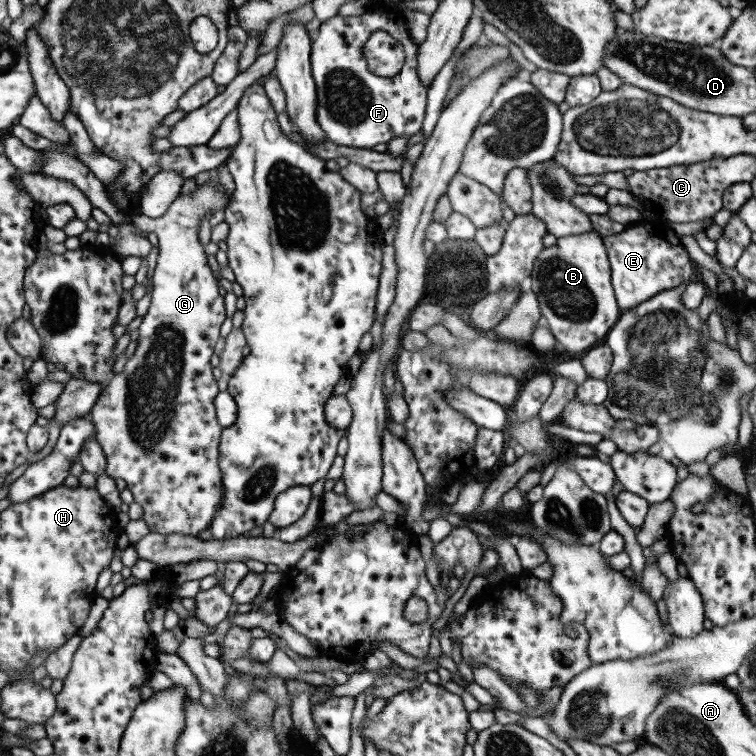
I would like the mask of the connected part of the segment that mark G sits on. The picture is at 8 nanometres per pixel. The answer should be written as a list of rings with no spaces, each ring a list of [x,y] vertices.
[[[208,173],[198,180],[195,191],[191,195],[178,195],[173,202],[167,207],[167,210],[157,218],[149,218],[141,214],[131,217],[131,226],[139,228],[139,230],[146,232],[153,232],[157,237],[157,255],[156,265],[151,277],[152,291],[151,299],[147,311],[142,316],[139,326],[136,328],[138,337],[136,339],[136,347],[131,357],[125,361],[123,369],[109,380],[108,385],[102,386],[91,410],[89,412],[89,419],[96,430],[94,436],[96,442],[101,447],[101,451],[105,457],[105,475],[112,479],[125,481],[126,489],[133,495],[133,500],[136,504],[141,506],[143,516],[141,519],[147,525],[149,533],[156,533],[161,535],[175,535],[181,534],[185,536],[196,537],[201,531],[209,527],[213,515],[217,513],[217,507],[222,501],[223,490],[221,490],[221,476],[219,476],[219,468],[217,468],[217,448],[220,439],[221,426],[216,421],[216,414],[214,411],[214,398],[218,393],[216,381],[211,375],[211,365],[209,365],[209,357],[214,353],[214,346],[216,340],[219,338],[219,326],[225,320],[225,313],[223,308],[223,297],[219,295],[217,289],[217,279],[211,273],[209,265],[204,254],[203,245],[197,243],[197,232],[199,221],[207,214],[210,215],[215,210],[223,210],[228,201],[229,194],[218,184],[216,173]]]

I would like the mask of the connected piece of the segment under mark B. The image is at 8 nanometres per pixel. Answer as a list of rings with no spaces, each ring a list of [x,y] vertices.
[[[596,232],[559,237],[553,246],[543,248],[532,262],[530,290],[537,299],[543,323],[565,351],[581,352],[602,344],[621,313],[610,283],[610,266],[602,238]]]

